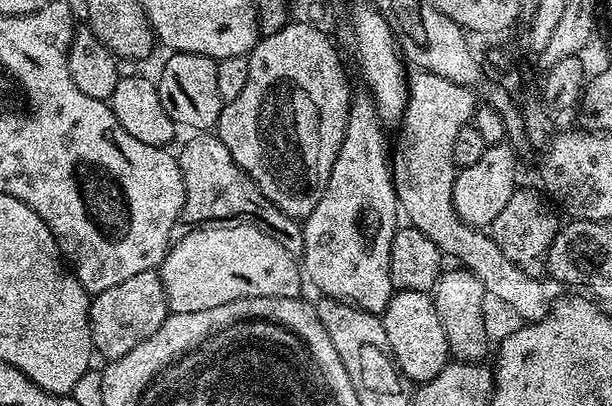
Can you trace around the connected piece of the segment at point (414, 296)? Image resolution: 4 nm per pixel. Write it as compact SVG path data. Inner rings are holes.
M414 290L393 291L382 319L396 365L406 379L417 385L425 384L450 362L446 333L442 331L442 321L438 319L438 310L429 293Z

